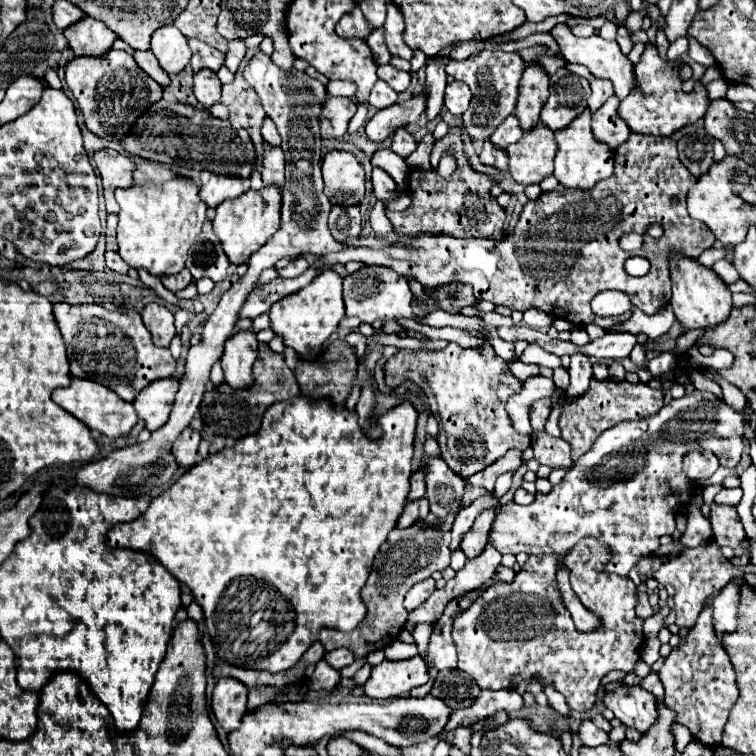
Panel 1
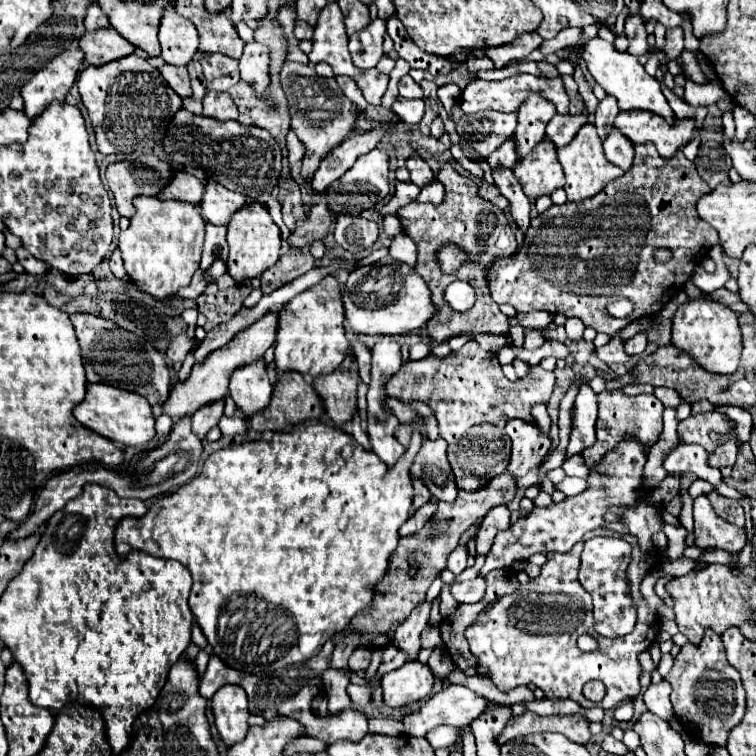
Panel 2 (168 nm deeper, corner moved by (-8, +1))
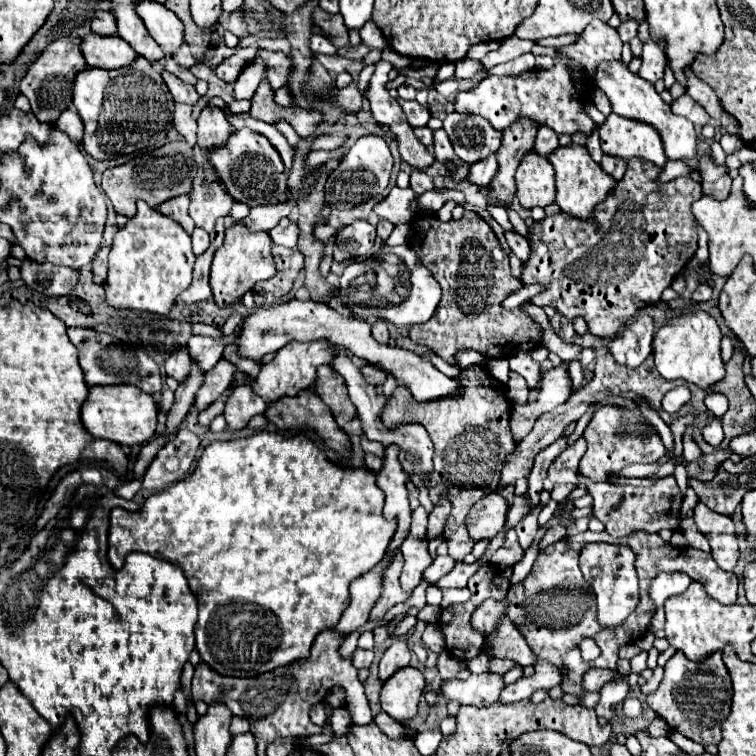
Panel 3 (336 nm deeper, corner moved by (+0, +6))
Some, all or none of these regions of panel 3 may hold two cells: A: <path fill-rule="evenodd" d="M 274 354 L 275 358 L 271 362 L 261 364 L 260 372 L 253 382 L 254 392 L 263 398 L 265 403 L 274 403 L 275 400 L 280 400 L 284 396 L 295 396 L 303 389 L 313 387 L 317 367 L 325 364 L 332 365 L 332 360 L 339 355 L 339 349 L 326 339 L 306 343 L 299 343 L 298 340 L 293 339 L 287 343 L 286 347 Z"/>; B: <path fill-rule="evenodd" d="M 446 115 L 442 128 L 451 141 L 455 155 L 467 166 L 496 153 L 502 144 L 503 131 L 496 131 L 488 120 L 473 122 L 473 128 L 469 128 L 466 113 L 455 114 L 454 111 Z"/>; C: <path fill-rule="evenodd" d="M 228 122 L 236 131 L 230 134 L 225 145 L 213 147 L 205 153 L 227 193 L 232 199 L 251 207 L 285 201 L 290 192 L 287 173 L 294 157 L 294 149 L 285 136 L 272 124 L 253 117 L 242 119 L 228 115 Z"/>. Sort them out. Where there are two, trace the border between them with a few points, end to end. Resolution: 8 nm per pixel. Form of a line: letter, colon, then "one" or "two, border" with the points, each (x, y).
A: one
B: one
C: two, border (236, 131), (239, 128), (248, 127), (262, 134), (276, 150), (287, 171)

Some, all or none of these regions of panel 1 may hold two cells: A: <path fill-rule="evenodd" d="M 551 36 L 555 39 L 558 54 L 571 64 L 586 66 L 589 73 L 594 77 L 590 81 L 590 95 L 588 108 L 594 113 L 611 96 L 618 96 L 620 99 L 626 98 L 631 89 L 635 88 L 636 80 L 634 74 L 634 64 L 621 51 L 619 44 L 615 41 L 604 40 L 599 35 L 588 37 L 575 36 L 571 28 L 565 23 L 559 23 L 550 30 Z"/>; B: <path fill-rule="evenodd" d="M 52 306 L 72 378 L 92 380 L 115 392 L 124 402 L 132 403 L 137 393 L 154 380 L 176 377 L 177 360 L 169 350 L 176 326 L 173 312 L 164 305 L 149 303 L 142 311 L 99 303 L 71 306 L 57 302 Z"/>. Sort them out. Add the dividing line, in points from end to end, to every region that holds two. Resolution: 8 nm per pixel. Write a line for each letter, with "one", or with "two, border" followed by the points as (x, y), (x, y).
A: two, border (594, 77), (608, 79), (612, 84), (614, 94)
B: two, border (140, 311), (142, 321), (150, 333), (151, 339), (157, 345), (168, 347)

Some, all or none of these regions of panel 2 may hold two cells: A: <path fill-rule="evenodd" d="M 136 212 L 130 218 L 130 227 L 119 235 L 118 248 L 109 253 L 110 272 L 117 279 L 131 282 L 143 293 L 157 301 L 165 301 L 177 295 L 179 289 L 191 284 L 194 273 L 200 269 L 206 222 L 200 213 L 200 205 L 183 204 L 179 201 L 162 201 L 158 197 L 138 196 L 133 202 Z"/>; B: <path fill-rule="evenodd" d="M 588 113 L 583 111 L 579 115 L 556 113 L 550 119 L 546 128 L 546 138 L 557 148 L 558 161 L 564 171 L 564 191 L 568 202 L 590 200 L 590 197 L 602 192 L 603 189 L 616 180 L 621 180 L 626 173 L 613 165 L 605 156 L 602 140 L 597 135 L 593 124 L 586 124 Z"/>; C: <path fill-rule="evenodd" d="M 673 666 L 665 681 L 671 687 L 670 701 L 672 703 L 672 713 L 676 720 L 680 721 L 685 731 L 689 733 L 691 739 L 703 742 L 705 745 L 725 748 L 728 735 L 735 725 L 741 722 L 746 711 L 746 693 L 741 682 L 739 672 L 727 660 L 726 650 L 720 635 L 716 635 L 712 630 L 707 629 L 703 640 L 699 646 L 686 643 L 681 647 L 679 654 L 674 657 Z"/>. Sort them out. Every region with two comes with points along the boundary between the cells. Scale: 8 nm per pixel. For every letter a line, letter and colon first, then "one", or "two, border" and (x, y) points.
A: two, border (118, 248), (123, 270), (128, 279)
B: two, border (586, 124), (569, 142), (557, 150)
C: one

